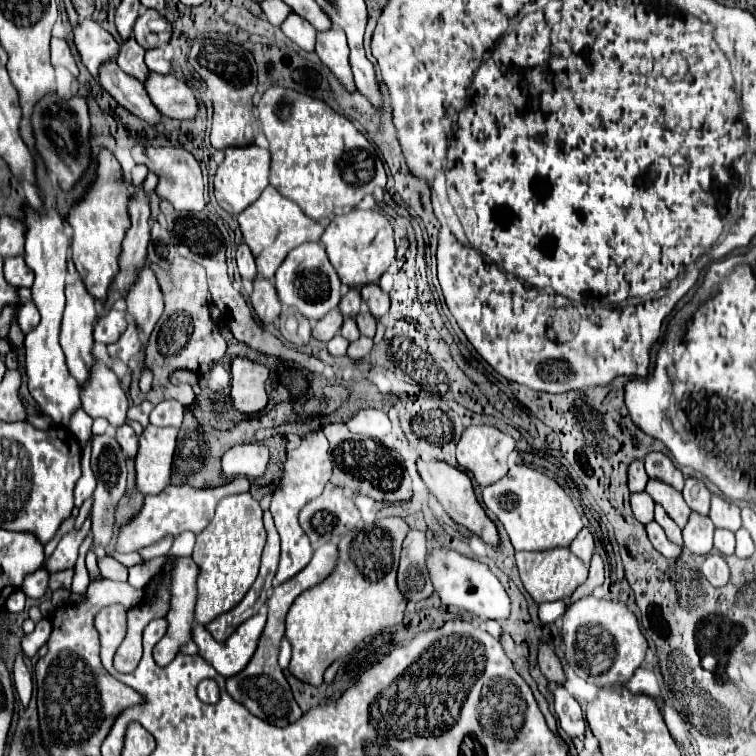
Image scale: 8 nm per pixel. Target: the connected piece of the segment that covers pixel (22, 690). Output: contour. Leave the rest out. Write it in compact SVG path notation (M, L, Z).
M22 655L17 656L14 662L12 675L13 672L15 689L18 693L22 705L27 708L32 696L33 683L32 674L28 667L25 665Z

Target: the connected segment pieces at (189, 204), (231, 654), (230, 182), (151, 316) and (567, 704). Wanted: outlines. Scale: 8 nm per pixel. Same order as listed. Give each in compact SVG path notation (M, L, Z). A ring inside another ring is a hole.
M134 146L132 148L132 158L136 164L144 164L150 172L158 176L158 186L156 194L164 200L168 200L176 210L190 210L190 212L200 212L206 206L204 200L204 178L202 170L196 162L196 158L176 146L160 146L160 148L146 148L146 146Z
M258 614L248 618L238 626L238 630L226 640L216 642L204 626L196 624L192 632L192 640L198 646L198 654L224 678L230 674L238 674L246 662L250 662L250 654L254 654L254 646L266 626L266 616Z
M256 144L226 148L226 158L218 166L216 176L214 176L214 196L226 212L230 212L232 216L238 216L252 202L256 202L262 190L270 184L268 178L270 178L270 152L268 150L258 148Z
M148 266L138 276L134 290L128 292L126 302L128 302L128 312L134 318L134 324L138 326L140 336L144 340L144 348L146 348L148 336L150 336L154 324L158 322L158 318L162 316L162 310L164 310L160 286L156 282L154 272Z
M562 684L554 686L554 708L556 708L556 716L558 722L562 726L562 730L570 736L570 738L584 738L584 728L586 728L586 720L582 716L580 704L566 692L566 688Z

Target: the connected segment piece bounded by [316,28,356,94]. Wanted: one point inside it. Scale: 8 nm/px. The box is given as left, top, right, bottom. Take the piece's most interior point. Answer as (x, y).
(332, 49)

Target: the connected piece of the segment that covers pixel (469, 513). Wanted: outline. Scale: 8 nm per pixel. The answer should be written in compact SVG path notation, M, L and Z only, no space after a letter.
M418 460L418 474L420 478L424 480L424 484L428 486L430 492L434 492L436 500L444 506L444 510L462 526L466 526L470 532L478 534L484 542L488 542L490 546L498 546L498 530L494 526L494 522L486 516L484 508L478 504L476 496L474 496L474 490L472 490L472 482L468 478L466 472L446 464L446 462L440 462L440 460L430 460L430 462L424 462L424 460Z

